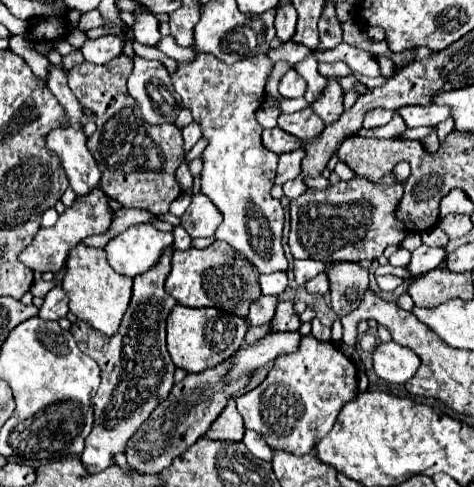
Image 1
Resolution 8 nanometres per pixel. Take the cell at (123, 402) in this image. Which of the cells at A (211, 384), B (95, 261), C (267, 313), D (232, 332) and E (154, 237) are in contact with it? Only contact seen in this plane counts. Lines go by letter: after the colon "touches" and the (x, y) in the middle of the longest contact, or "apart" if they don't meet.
A: touches (147, 418)
B: touches (119, 322)
C: apart
D: touches (166, 337)
E: touches (154, 265)

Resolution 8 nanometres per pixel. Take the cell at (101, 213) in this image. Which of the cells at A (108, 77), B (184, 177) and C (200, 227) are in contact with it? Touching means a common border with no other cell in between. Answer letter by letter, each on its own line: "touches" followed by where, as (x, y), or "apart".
A: touches (104, 192)
B: apart
C: apart

